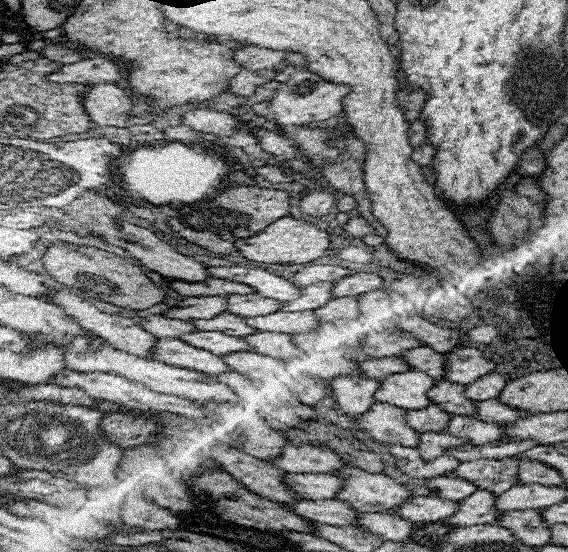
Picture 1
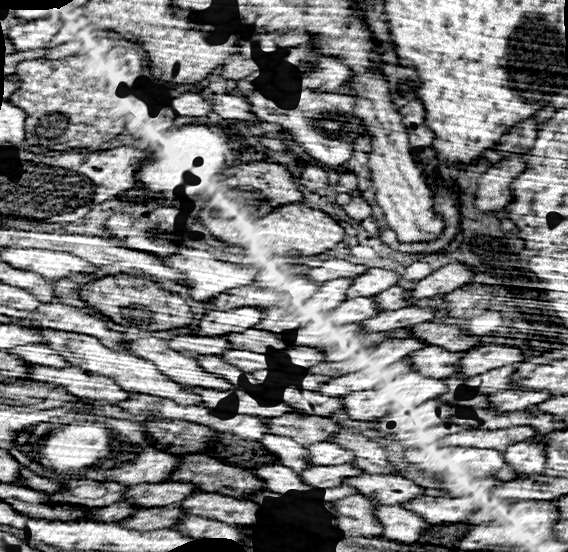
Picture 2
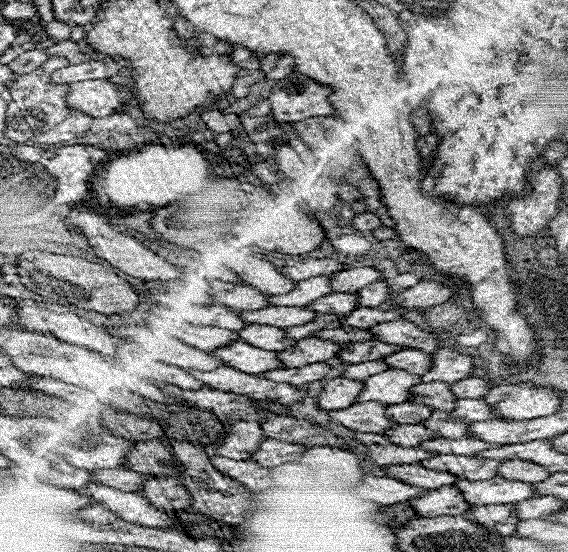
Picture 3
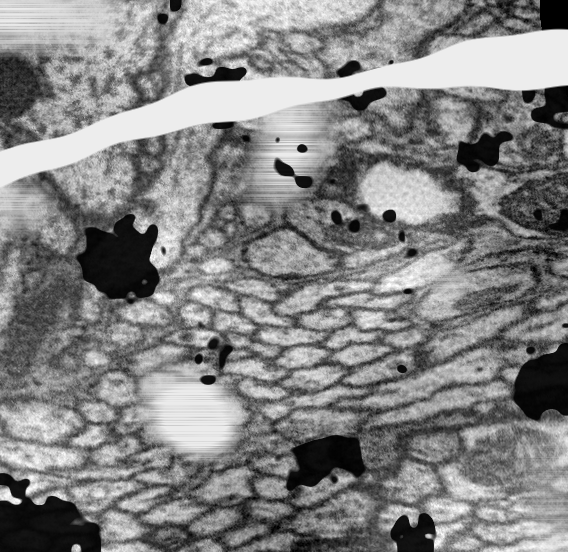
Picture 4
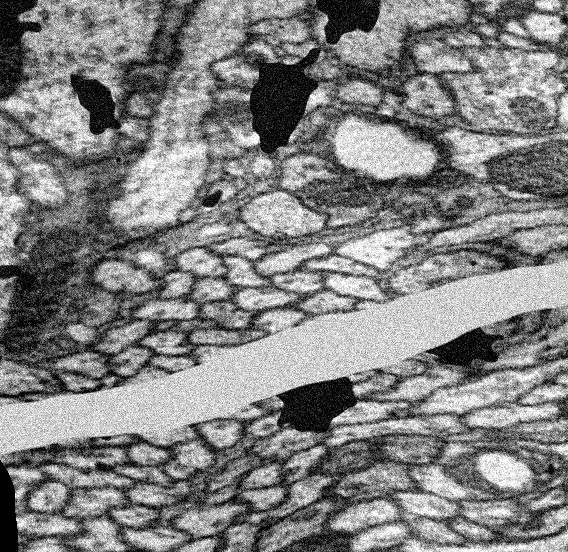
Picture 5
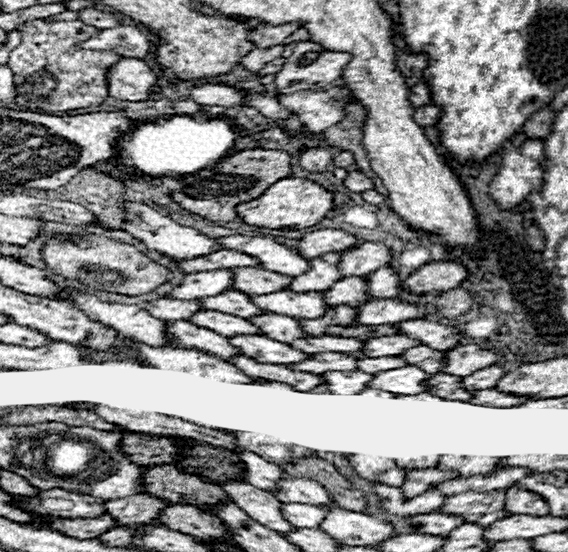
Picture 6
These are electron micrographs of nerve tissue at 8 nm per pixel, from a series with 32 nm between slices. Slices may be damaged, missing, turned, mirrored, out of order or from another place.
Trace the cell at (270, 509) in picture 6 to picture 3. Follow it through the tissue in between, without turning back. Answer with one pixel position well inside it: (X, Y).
(249, 473)

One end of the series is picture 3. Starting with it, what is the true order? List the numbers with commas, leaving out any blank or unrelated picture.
3, 4, 1, 6, 5, 2

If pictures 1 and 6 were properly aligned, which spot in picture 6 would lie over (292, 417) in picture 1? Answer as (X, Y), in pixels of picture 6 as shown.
(282, 451)

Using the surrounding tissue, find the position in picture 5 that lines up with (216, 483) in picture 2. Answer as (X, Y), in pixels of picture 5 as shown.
(364, 490)

